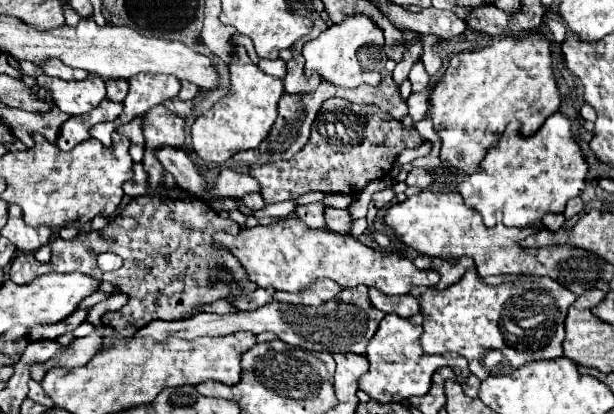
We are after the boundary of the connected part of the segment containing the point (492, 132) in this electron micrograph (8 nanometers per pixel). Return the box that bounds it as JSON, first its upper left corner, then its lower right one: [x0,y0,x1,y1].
[428,33,560,191]

